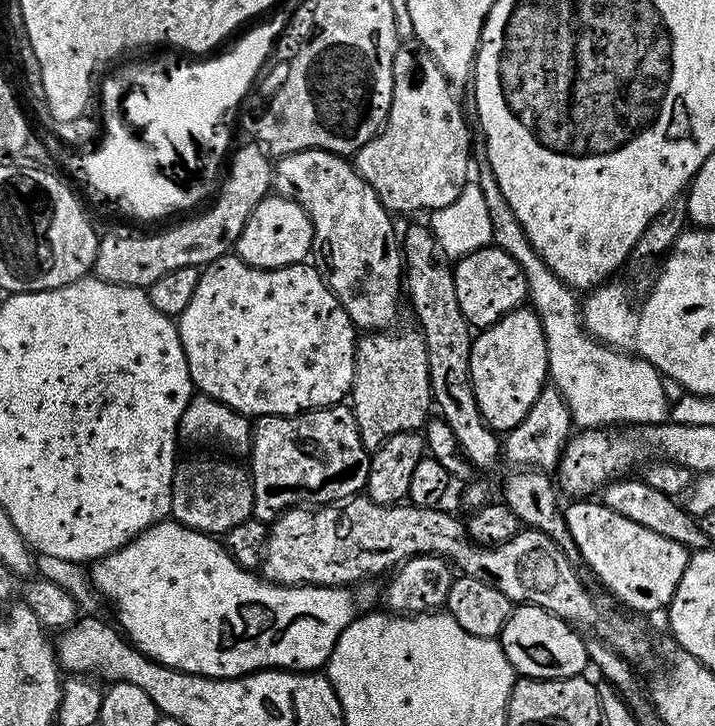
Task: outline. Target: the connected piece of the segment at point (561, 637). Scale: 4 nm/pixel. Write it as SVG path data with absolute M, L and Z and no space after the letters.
M525 604L517 607L507 617L502 628L502 643L504 651L508 653L509 660L521 677L532 682L537 680L569 680L575 676L583 677L587 673L584 671L588 668L588 648L584 645L584 640L579 634L581 635L573 625L567 624L562 618L541 608L536 608L533 604Z

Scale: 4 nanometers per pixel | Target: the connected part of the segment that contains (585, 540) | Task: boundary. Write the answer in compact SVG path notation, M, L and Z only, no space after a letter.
M603 503L570 504L566 508L568 529L582 554L587 571L592 571L625 604L625 609L663 613L671 605L682 582L682 574L686 574L689 549L677 540L664 538L632 522Z

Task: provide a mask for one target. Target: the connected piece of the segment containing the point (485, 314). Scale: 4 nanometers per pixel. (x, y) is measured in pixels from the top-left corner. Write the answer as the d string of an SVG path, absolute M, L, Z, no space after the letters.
M489 246L479 249L471 257L472 264L464 268L464 293L458 296L460 311L466 316L469 325L477 331L487 331L497 326L529 299L529 290L522 266L501 248Z

